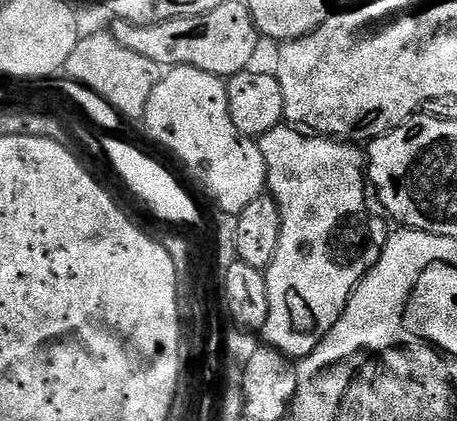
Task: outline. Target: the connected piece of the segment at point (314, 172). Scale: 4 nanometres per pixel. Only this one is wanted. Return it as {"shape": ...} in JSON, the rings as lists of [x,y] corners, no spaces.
{"shape":[[[289,124],[271,128],[271,132],[259,140],[259,145],[267,168],[267,190],[279,204],[281,217],[279,248],[275,248],[269,269],[264,271],[269,315],[263,337],[286,358],[300,360],[325,339],[331,328],[335,328],[347,300],[353,295],[353,287],[361,283],[365,273],[379,260],[387,237],[386,219],[372,218],[365,211],[367,158],[362,151],[361,154],[357,151],[360,149],[356,145],[324,136],[310,136]]]}

